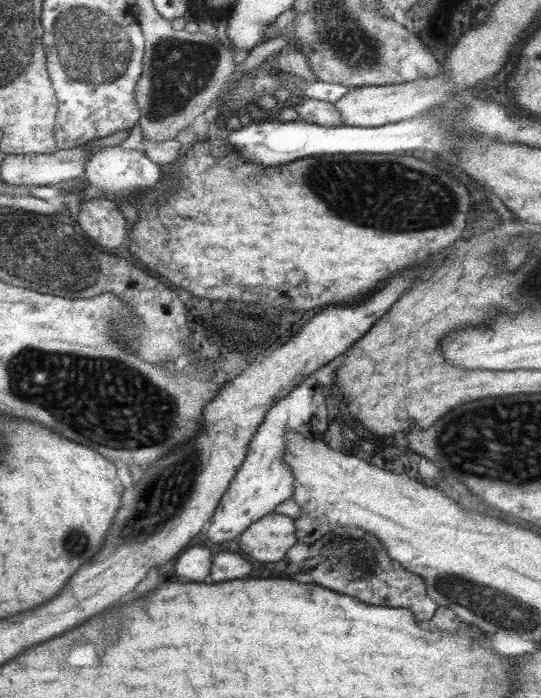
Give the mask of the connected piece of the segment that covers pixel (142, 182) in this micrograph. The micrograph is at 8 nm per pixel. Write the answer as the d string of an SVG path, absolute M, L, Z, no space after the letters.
M108 146L96 149L85 165L82 178L97 192L104 192L105 196L118 202L126 203L133 198L134 192L140 188L150 188L162 178L162 166L152 162L138 150L125 149L121 146Z

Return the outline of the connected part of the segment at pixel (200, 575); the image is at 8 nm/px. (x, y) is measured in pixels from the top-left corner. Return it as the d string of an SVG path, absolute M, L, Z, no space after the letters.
M195 545L179 555L174 570L189 582L204 582L211 573L213 553L204 546Z

